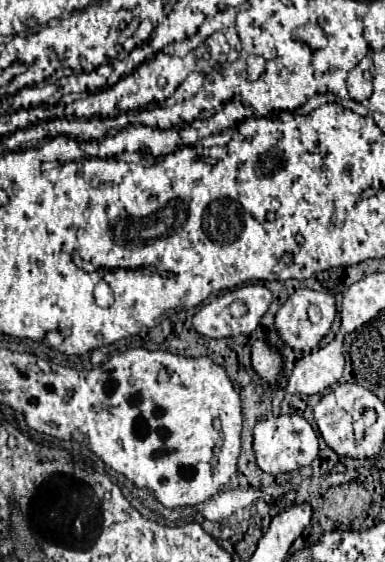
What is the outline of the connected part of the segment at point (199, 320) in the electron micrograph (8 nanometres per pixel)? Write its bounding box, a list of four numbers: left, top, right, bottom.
[192,285,272,339]

